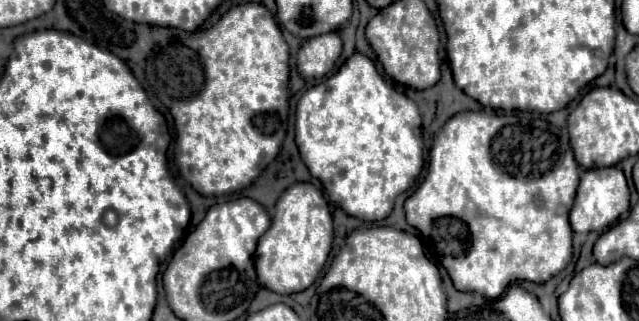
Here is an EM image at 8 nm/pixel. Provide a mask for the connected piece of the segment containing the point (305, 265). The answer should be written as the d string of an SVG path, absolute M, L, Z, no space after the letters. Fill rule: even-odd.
M297 182L297 184L289 186L287 190L281 192L281 196L275 204L273 224L259 238L259 246L255 252L255 268L257 268L257 276L261 272L261 286L265 286L277 294L303 292L305 288L309 288L315 282L315 278L323 270L327 256L331 252L331 244L333 244L333 218L331 218L329 206L327 206L321 190L315 188L311 182Z

